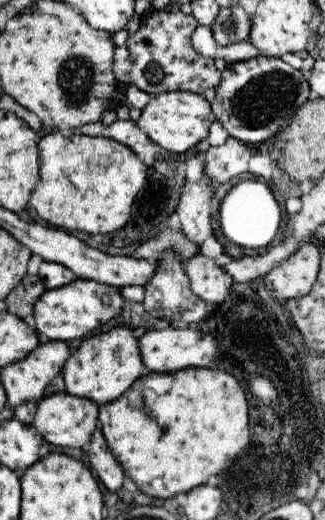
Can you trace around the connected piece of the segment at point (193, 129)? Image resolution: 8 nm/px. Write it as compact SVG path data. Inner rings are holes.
M188 91L158 93L141 110L137 125L155 142L168 152L183 157L187 150L206 143L210 125L216 120L211 104L203 95Z

